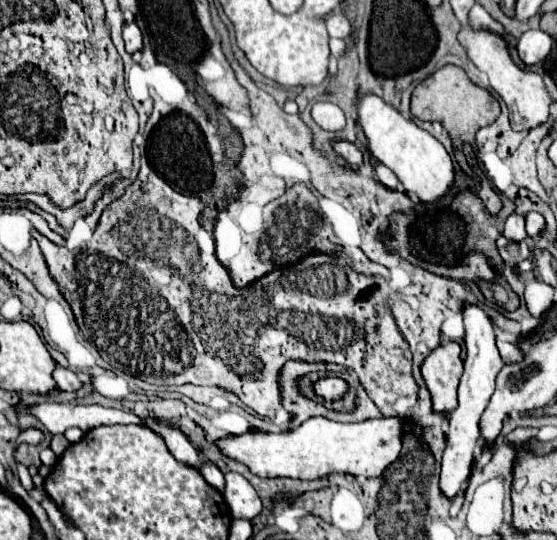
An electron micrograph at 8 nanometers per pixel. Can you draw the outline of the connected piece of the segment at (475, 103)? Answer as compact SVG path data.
M443 66L413 90L411 114L419 120L441 122L453 140L453 148L461 150L463 144L475 146L475 132L497 120L499 102L487 90L475 86L463 68Z

